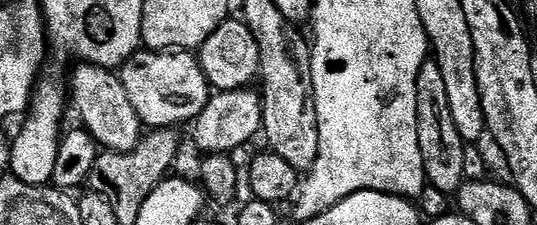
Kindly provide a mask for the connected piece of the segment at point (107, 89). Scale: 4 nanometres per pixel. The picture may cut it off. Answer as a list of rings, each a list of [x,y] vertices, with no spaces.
[[[87,62],[75,66],[77,68],[72,72],[70,100],[76,103],[76,112],[81,120],[79,123],[88,130],[101,149],[110,152],[134,151],[142,138],[142,125],[119,75],[113,69],[100,68]]]

